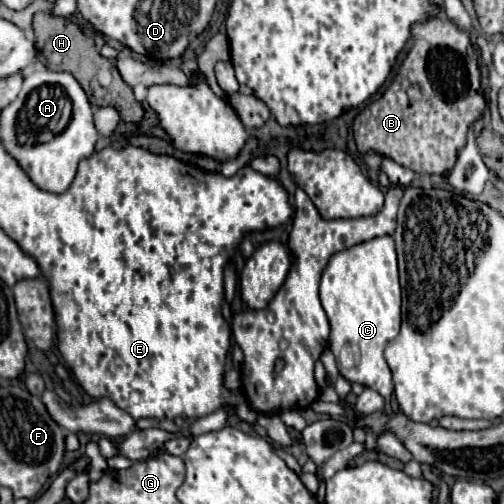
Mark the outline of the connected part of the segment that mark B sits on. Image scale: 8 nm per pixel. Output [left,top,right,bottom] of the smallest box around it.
[352,18,486,174]

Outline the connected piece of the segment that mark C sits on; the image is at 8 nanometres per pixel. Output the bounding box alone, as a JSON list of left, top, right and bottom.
[320,236,400,400]

